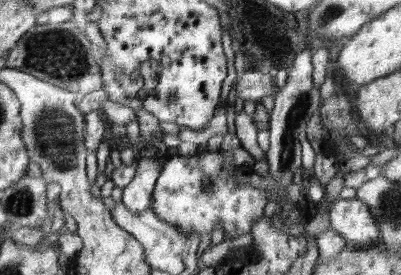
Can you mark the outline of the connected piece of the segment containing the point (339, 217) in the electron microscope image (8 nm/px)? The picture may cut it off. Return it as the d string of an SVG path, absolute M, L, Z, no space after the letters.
M337 198L328 209L329 228L348 245L367 244L379 233L377 220L362 200Z

